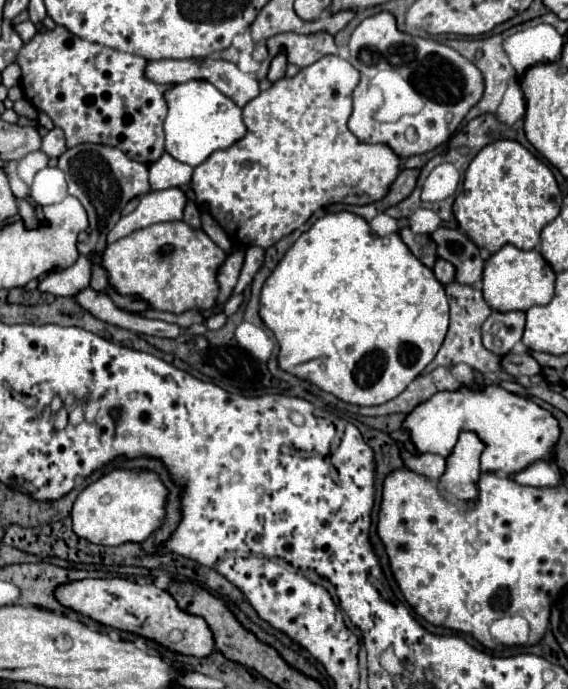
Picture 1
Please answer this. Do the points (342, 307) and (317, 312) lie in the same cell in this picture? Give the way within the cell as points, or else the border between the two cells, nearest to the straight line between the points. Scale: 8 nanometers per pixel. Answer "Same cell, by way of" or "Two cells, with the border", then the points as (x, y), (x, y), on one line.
Same cell, by way of (321, 310)

